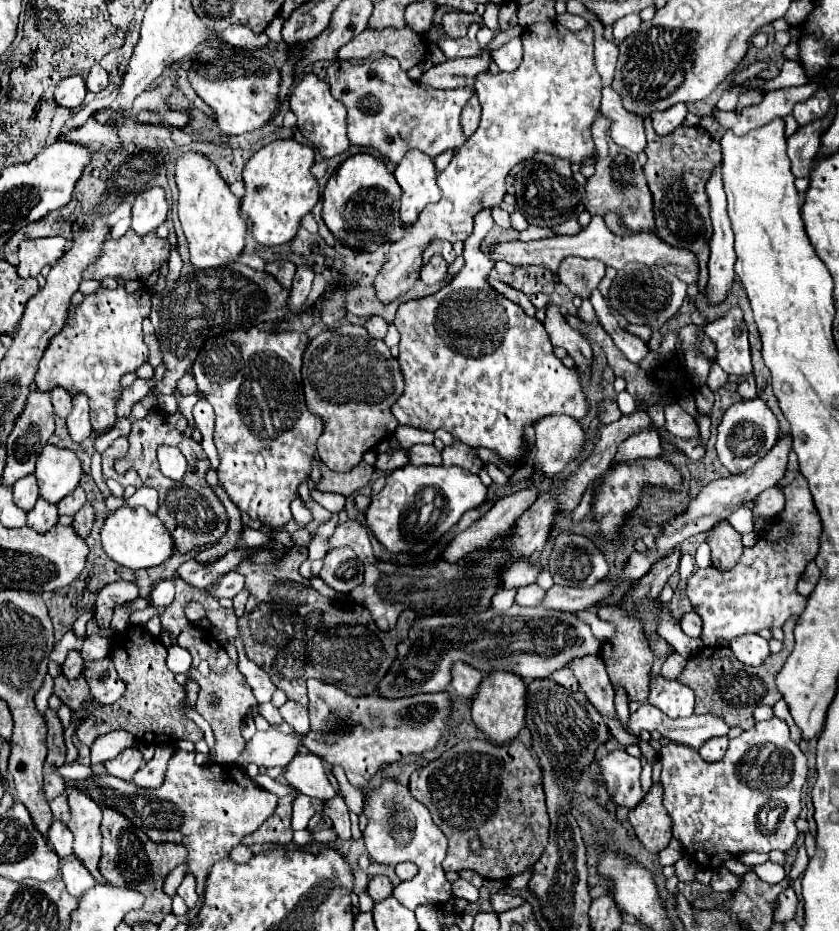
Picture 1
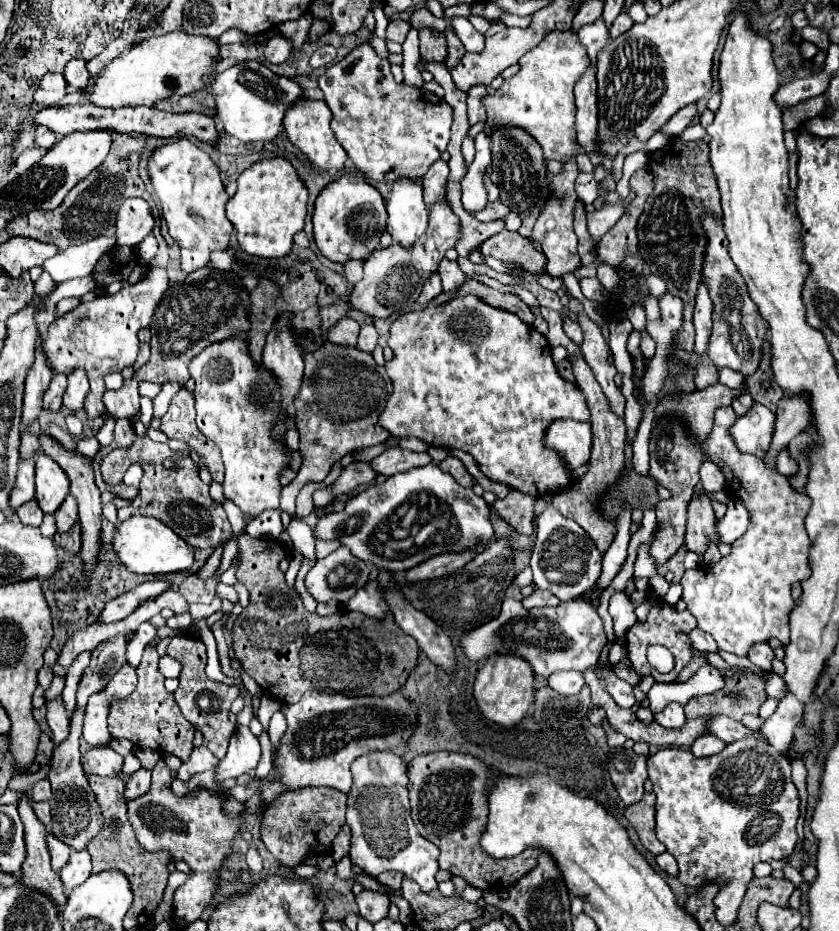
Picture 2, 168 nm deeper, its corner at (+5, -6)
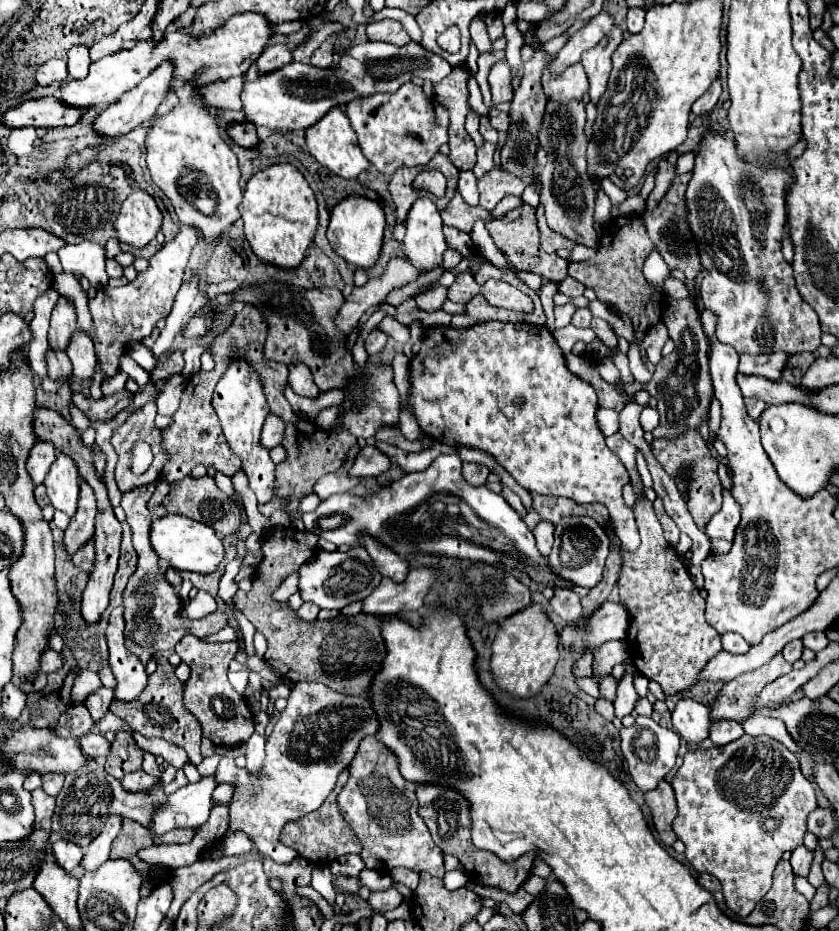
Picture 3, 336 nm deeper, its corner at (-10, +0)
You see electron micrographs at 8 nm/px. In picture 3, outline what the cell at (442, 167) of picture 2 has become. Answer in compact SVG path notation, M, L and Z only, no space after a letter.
M457 193L457 195L451 199L449 207L441 213L441 217L443 217L443 223L445 223L445 225L457 227L457 229L461 229L461 231L465 231L465 233L471 233L473 223L475 223L477 219L489 221L489 219L491 219L491 213L485 211L485 209L481 209L481 207L469 207L469 205L461 199L461 195Z

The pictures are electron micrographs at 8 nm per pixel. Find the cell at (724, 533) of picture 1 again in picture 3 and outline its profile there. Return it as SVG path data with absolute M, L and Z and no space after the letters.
M687 431L683 435L679 435L679 439L653 439L651 443L651 451L655 455L655 459L659 461L659 465L671 475L671 477L687 477L687 509L693 515L695 523L705 529L705 523L711 519L711 515L715 515L721 507L721 481L717 477L717 459L711 455L705 439L697 433L697 431Z

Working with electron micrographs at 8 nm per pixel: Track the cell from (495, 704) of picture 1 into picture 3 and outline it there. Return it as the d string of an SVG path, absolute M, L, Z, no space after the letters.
M539 603L523 607L517 615L509 615L497 631L493 641L493 659L491 669L495 681L503 691L509 691L515 697L533 697L549 681L559 659L559 631L547 615L545 607Z

